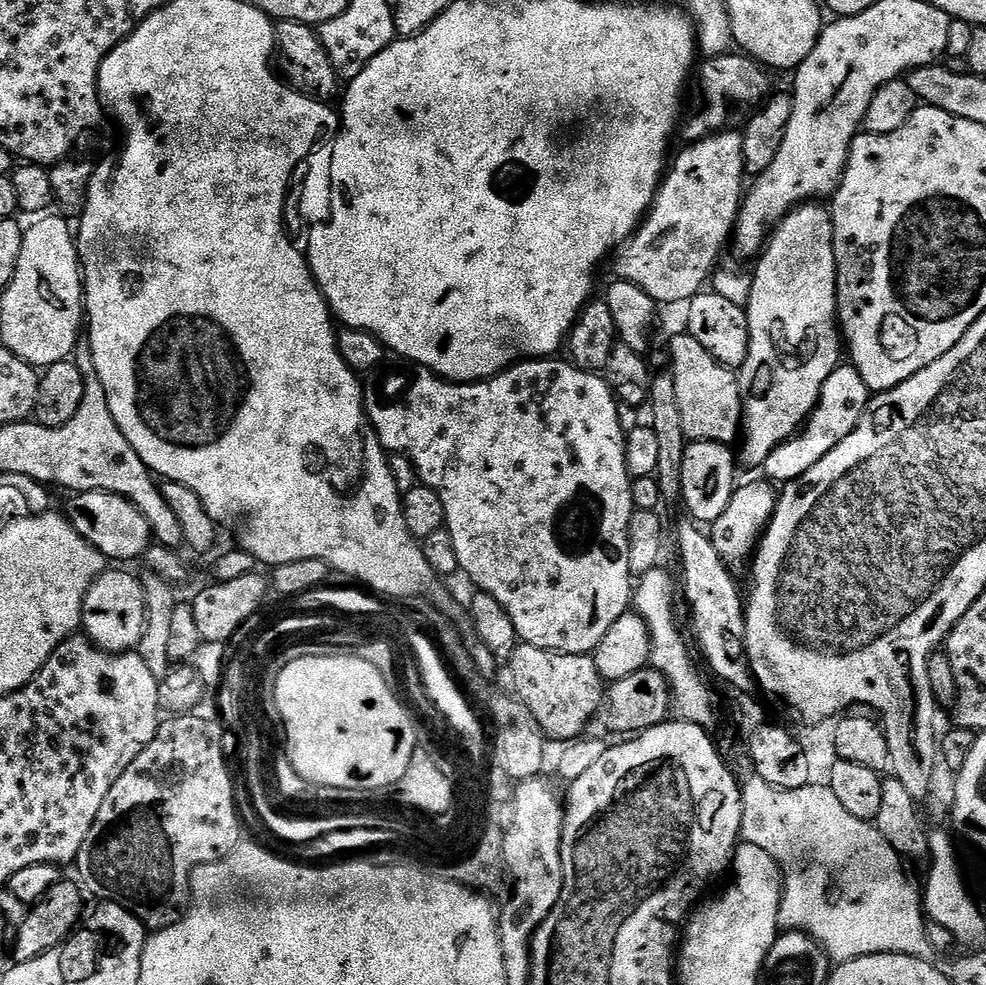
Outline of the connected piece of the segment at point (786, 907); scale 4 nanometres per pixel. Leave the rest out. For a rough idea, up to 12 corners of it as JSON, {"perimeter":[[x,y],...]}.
{"perimeter":[[743,781],[780,927],[935,961],[922,888],[831,788]]}

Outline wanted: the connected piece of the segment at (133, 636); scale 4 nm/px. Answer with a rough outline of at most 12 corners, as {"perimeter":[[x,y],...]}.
{"perimeter":[[112,566],[84,596],[83,635],[104,652],[139,649],[141,577]]}

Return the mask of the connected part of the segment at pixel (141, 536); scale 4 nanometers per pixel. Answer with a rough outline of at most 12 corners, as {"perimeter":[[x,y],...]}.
{"perimeter":[[81,492],[66,519],[109,561],[139,561],[150,522],[113,492]]}

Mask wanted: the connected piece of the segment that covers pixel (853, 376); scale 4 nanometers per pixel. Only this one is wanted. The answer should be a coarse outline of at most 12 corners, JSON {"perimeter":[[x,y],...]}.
{"perimeter":[[835,368],[804,427],[766,458],[763,475],[791,482],[856,429],[868,388]]}

